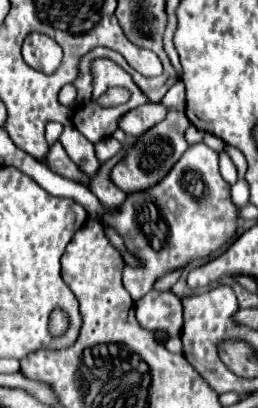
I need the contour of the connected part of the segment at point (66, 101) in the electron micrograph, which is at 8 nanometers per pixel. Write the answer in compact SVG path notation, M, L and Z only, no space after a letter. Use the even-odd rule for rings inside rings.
M64 85L64 87L60 89L58 99L60 99L60 103L62 103L62 105L72 107L72 105L76 103L76 87L74 87L74 85Z

